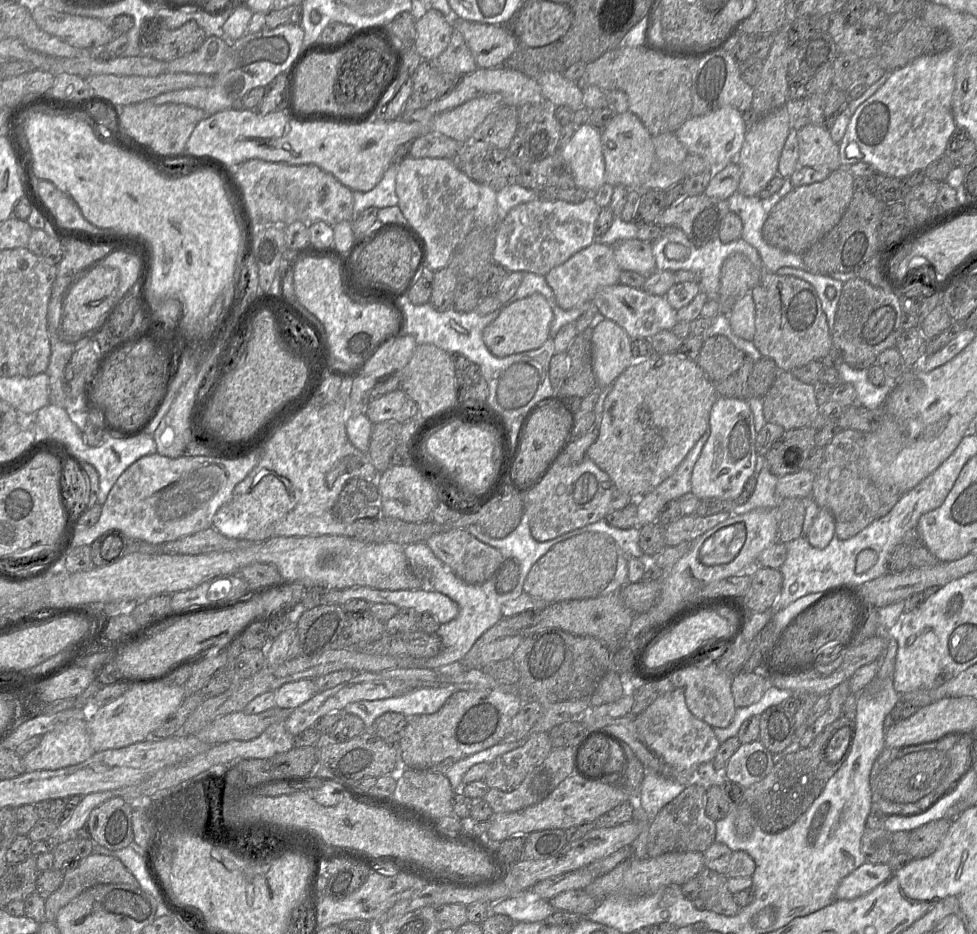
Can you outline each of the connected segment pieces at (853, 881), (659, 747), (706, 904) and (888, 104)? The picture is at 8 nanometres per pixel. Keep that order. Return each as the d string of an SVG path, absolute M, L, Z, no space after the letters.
M865 862L839 883L836 899L861 897L886 881L893 873L888 863Z
M680 688L660 694L644 712L633 719L638 733L649 749L675 770L695 770L699 765L711 762L721 745L715 727L692 714Z
M704 867L696 876L699 883L694 906L726 916L735 916L740 907L728 888L728 876Z
M950 46L939 54L923 54L904 67L888 72L885 84L863 102L851 117L839 143L842 167L866 162L874 166L877 173L905 178L917 170L925 170L930 163L943 156L947 142L957 128L952 114L952 97L955 89L955 66L959 57L959 51Z

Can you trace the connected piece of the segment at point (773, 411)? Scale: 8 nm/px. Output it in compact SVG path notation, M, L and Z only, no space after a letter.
M779 371L763 397L766 423L778 424L785 431L811 426L819 411L814 385L800 381L791 371Z

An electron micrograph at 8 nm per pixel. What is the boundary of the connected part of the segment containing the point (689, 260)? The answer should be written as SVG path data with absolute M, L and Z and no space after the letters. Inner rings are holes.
M673 228L658 239L652 240L652 251L656 262L656 271L671 270L676 272L678 270L685 270L694 272L699 276L699 285L703 291L710 298L718 298L720 272L721 266L725 259L733 253L742 253L750 262L758 269L764 270L762 260L758 251L742 238L730 243L723 243L719 238L713 239L702 247L695 246L679 228ZM669 243L678 243L683 245L688 250L686 258L681 260L669 259L665 255L665 247Z

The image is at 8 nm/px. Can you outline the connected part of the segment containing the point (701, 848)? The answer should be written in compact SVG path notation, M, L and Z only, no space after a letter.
M690 783L675 799L665 805L649 823L647 856L669 852L704 852L716 840L716 821L706 812L708 787Z

